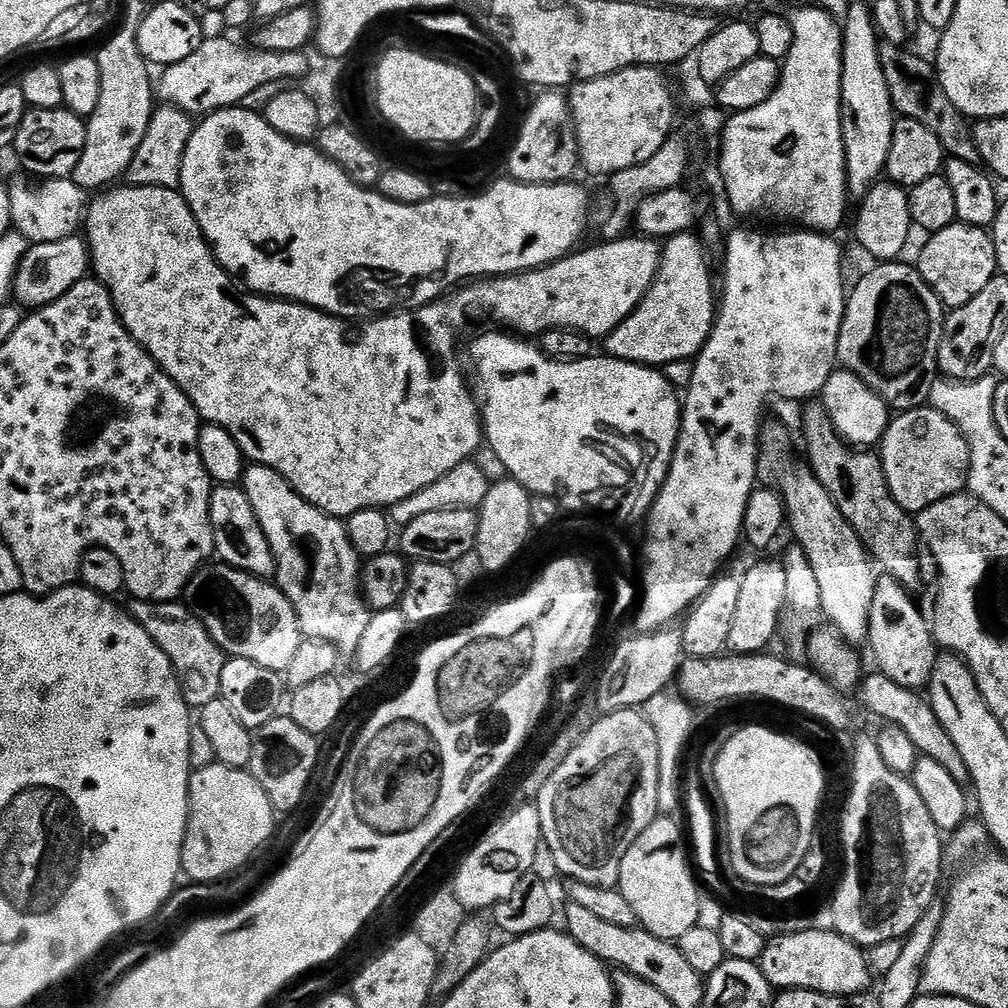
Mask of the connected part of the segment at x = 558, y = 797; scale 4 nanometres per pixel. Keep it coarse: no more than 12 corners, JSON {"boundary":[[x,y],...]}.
{"boundary":[[643,711],[601,715],[535,800],[568,880],[616,888],[658,815]]}

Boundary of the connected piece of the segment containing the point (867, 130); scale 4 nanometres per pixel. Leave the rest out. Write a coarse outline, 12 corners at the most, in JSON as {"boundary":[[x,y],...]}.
{"boundary":[[872,9],[842,16],[848,191],[885,175],[894,123]]}

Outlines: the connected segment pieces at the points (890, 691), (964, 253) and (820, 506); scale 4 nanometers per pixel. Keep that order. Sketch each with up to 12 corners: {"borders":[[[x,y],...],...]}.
{"borders":[[[879,670],[858,685],[865,713],[906,730],[919,755],[961,782],[966,762],[919,691]],[[957,222],[931,233],[920,277],[945,309],[998,275],[994,242]],[[763,425],[758,476],[814,570],[820,612],[868,638],[873,561],[788,432]]]}

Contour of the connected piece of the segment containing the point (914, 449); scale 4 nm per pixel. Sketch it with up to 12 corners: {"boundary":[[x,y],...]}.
{"boundary":[[931,406],[878,445],[890,494],[917,514],[963,493],[970,454]]}

